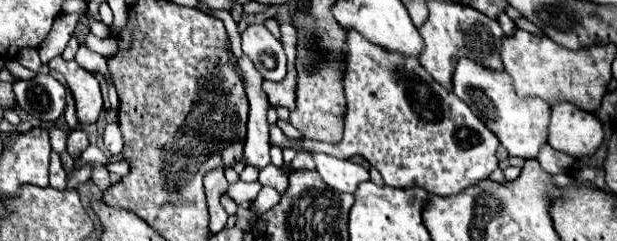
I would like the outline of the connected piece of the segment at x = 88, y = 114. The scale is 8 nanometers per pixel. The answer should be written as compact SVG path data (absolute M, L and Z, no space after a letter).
M55 56L49 62L49 68L57 70L75 100L75 110L77 110L77 120L79 124L93 124L97 122L101 110L103 110L103 100L101 100L101 90L99 90L99 82L97 78L83 70L77 62L67 62L62 56Z

